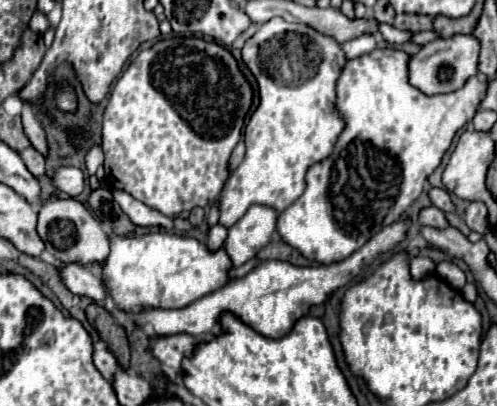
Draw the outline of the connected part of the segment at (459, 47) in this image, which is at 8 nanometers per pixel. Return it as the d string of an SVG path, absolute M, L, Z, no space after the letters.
M462 34L428 42L416 54L410 56L408 80L414 88L424 92L426 96L458 90L470 76L478 74L478 50L480 50L478 40L474 36L462 36Z

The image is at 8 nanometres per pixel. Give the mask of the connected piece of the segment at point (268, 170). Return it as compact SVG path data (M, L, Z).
M274 18L266 24L260 24L256 34L246 40L246 44L242 46L242 62L258 82L260 104L244 128L246 156L228 178L220 194L220 224L228 228L234 226L252 204L264 204L278 212L294 204L294 200L302 196L302 188L306 188L306 168L330 156L330 152L334 150L334 140L338 140L342 128L346 126L346 120L338 116L336 80L342 74L348 58L342 46L336 40L330 40L330 36L322 36L322 32L305 24Z

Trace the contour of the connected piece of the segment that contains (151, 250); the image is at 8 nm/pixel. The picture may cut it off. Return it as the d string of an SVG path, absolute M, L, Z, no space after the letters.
M156 232L132 238L110 236L110 256L100 268L100 274L116 306L126 312L136 312L144 306L186 308L186 304L214 292L214 288L222 288L232 268L224 246L210 250L196 238Z

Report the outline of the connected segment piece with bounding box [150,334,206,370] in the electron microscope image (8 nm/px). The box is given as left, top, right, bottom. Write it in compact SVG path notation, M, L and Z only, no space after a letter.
M174 334L174 336L166 336L166 338L154 338L150 348L152 348L152 354L164 366L168 366L172 370L180 370L182 360L186 356L192 356L194 348L202 342L206 342L206 338L190 336L190 334Z

